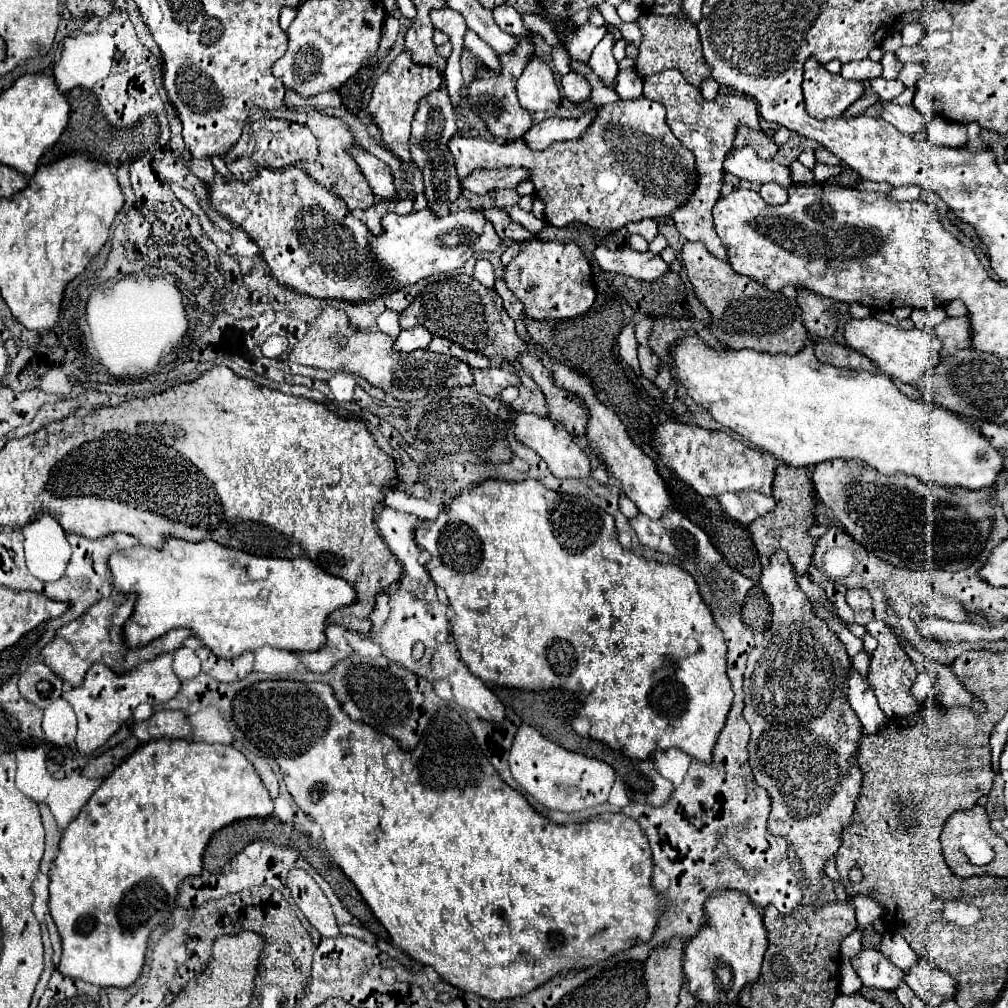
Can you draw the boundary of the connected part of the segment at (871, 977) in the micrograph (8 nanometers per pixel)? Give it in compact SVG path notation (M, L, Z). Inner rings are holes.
M861 950L851 958L853 970L857 970L863 986L877 990L893 990L903 982L903 970L891 964L879 950Z

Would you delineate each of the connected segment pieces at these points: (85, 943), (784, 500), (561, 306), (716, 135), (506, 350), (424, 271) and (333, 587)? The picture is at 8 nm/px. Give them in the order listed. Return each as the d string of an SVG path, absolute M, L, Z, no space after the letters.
M151 740L143 746L139 746L121 766L117 766L105 780L103 784L93 792L93 796L89 798L89 802L85 804L85 808L79 812L79 816L69 824L69 828L63 832L61 842L59 842L59 856L53 862L51 868L51 882L49 882L49 912L57 924L59 936L61 936L61 944L63 944L63 956L61 956L61 964L59 964L59 972L71 978L79 978L85 980L87 984L95 984L95 986L113 986L113 988L129 988L133 986L143 972L143 964L145 964L145 954L147 954L147 946L149 946L149 936L153 934L155 926L161 924L161 920L165 920L165 914L171 914L175 904L177 904L177 892L179 892L179 884L187 878L187 876L195 876L201 874L201 856L203 850L209 842L209 838L213 836L213 832L217 832L219 828L235 822L235 820L243 820L243 818L253 818L253 816L271 816L273 812L273 802L269 798L267 788L263 786L261 778L257 776L253 764L233 746L225 746L225 744L205 744L205 742L187 742L187 740Z
M779 464L775 470L775 480L773 480L775 510L748 526L751 538L761 556L769 558L769 556L773 556L773 552L783 550L789 554L789 560L791 560L795 572L801 576L807 574L807 566L809 566L811 554L813 554L813 538L807 534L809 520L813 520L811 494L813 494L813 488L811 488L805 468L789 468L787 464Z
M543 240L527 242L521 248L519 256L513 258L509 262L509 266L505 268L505 282L507 282L509 290L523 302L527 316L533 320L569 320L569 318L581 316L581 314L589 312L589 308L593 306L595 296L597 296L591 266L575 242L565 242L565 244L543 242Z
M665 70L655 76L645 78L643 86L643 96L655 102L661 102L667 108L667 124L673 130L673 134L681 140L681 144L691 150L697 158L697 172L699 172L699 186L691 200L675 210L671 218L675 220L677 230L691 242L701 242L705 248L717 256L719 260L729 260L725 246L721 244L715 228L713 228L713 216L711 210L719 198L721 184L723 184L723 160L727 152L733 148L735 140L735 130L739 124L749 126L753 130L759 130L759 120L757 120L757 106L751 98L739 96L739 94L721 94L715 100L705 100L701 92L685 82L681 72L677 70Z
M457 274L447 280L437 282L437 288L423 288L413 304L401 312L401 328L409 330L415 326L425 326L437 336L455 340L457 344L483 352L489 358L513 360L521 352L525 352L525 342L519 340L515 332L515 322L507 314L503 300L495 290L481 286L475 278L467 274Z
M431 208L411 212L407 216L385 214L383 234L371 238L371 250L379 262L395 282L395 286L409 286L421 278L429 278L433 274L451 272L461 268L475 252L493 252L497 248L509 246L507 240L501 240L483 216L483 208L465 208L457 212L449 212L445 216L437 216Z
M167 538L163 548L133 546L117 550L109 556L109 570L117 592L137 594L133 616L129 616L123 628L129 648L141 648L173 628L189 628L197 640L221 658L235 658L265 644L283 650L319 650L325 644L323 622L327 616L355 602L355 590L343 578L325 574L309 558L265 558L221 546L213 540L187 542L183 538Z

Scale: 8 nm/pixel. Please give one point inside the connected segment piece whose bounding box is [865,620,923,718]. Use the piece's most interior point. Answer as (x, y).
(892, 674)

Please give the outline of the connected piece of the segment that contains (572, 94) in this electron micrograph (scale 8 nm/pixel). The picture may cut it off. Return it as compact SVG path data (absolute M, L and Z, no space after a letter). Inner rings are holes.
M571 72L569 76L561 78L561 84L563 84L565 98L569 98L573 104L581 104L591 94L591 84L587 82L587 78L583 74Z

